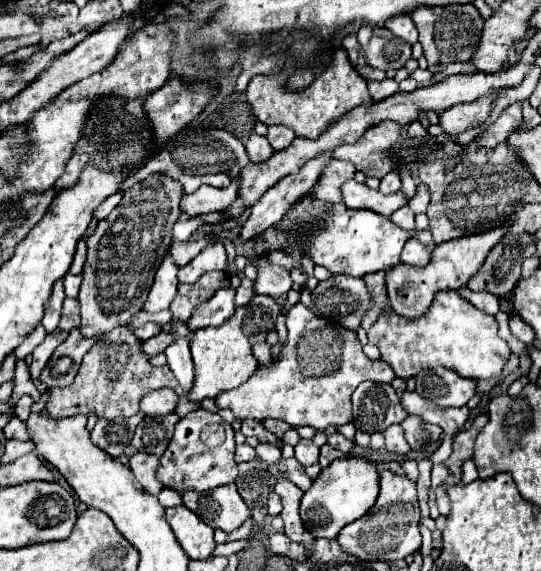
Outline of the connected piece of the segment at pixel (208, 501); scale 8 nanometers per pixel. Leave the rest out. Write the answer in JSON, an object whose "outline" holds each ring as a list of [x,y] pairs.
{"outline":[[[234,484],[214,488],[210,492],[186,492],[184,506],[200,516],[208,526],[232,532],[252,518],[250,508],[244,504]]]}

